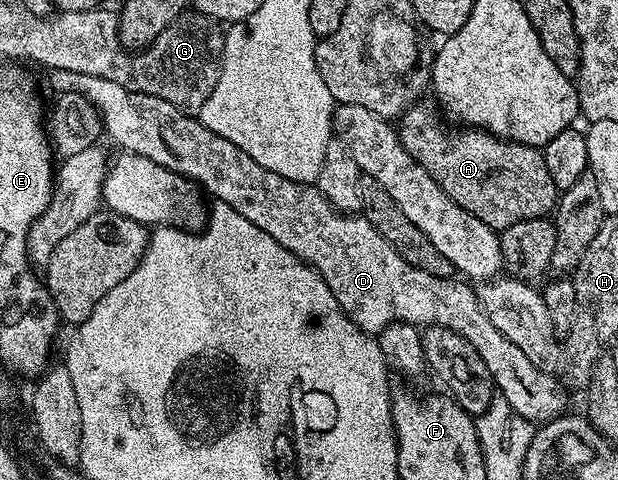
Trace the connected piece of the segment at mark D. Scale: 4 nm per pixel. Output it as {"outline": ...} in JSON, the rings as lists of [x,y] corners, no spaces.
{"outline":[[[54,69],[51,70],[50,77],[52,77],[53,87],[56,88],[58,92],[77,93],[78,96],[84,97],[80,99],[83,99],[87,104],[95,107],[97,113],[100,114],[100,124],[106,137],[109,137],[114,144],[121,145],[119,147],[121,150],[142,155],[146,159],[150,159],[154,163],[158,163],[162,167],[174,171],[178,175],[187,177],[189,181],[199,186],[205,194],[213,193],[213,198],[215,198],[216,201],[221,201],[230,207],[234,207],[234,211],[238,211],[238,215],[242,215],[244,221],[254,223],[254,227],[262,227],[262,231],[266,231],[266,235],[270,235],[270,239],[282,243],[282,247],[286,247],[286,251],[290,251],[297,259],[307,263],[309,267],[311,267],[311,269],[313,269],[313,271],[315,271],[316,274],[326,283],[326,287],[330,287],[334,299],[338,299],[338,303],[342,307],[344,314],[346,314],[347,317],[363,331],[363,333],[379,335],[387,325],[394,323],[395,321],[405,321],[406,323],[410,323],[417,327],[427,327],[429,325],[446,327],[450,331],[462,335],[466,339],[466,343],[470,343],[474,347],[474,351],[478,351],[478,355],[482,355],[482,359],[486,363],[486,371],[490,371],[493,386],[498,390],[499,396],[504,397],[506,403],[510,403],[510,407],[514,407],[514,411],[518,411],[518,415],[522,415],[522,419],[526,419],[533,423],[543,423],[546,421],[553,421],[556,417],[561,416],[561,414],[565,412],[565,390],[558,384],[557,378],[547,373],[543,373],[538,367],[534,367],[534,363],[530,363],[530,359],[526,359],[526,354],[524,354],[517,345],[510,343],[510,339],[506,339],[506,335],[502,335],[502,331],[498,331],[498,327],[494,327],[494,323],[490,323],[486,311],[482,311],[480,300],[476,298],[476,289],[473,288],[467,280],[453,279],[452,277],[435,277],[426,271],[418,271],[418,267],[410,267],[410,263],[406,263],[402,259],[402,255],[398,255],[398,251],[394,251],[394,247],[390,247],[390,243],[386,243],[386,239],[382,239],[382,235],[378,235],[376,228],[374,228],[373,225],[364,218],[364,216],[338,212],[338,210],[324,198],[322,191],[317,189],[315,184],[307,185],[301,181],[286,179],[274,171],[266,171],[258,163],[254,163],[254,159],[250,159],[250,155],[246,155],[246,151],[242,151],[242,147],[234,147],[234,143],[230,143],[230,139],[222,139],[222,135],[210,131],[210,127],[206,127],[200,122],[199,116],[193,115],[191,112],[179,109],[178,107],[174,107],[174,103],[166,103],[166,99],[158,99],[154,95],[146,95],[145,93],[135,93],[126,87],[122,87],[122,83],[114,83],[106,75],[95,77],[94,74],[88,72],[92,71],[66,71],[65,69]]]}

